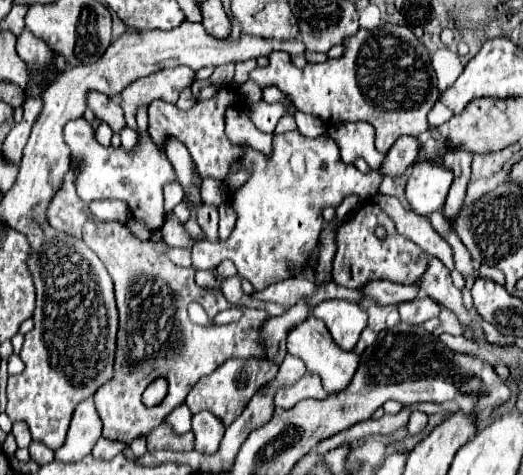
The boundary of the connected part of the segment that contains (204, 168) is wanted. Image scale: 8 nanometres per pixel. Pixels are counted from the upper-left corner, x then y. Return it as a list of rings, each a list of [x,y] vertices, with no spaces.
[[[232,87],[220,89],[218,95],[206,99],[206,101],[198,101],[188,111],[180,111],[172,103],[152,101],[152,105],[148,107],[150,135],[152,135],[154,143],[158,143],[160,147],[164,147],[162,139],[166,135],[178,137],[188,147],[188,151],[190,151],[190,155],[192,155],[192,159],[194,159],[202,177],[224,179],[230,163],[240,157],[240,149],[236,145],[232,145],[230,141],[226,141],[226,135],[224,135],[224,111],[226,111],[228,105],[240,105],[240,95]]]

